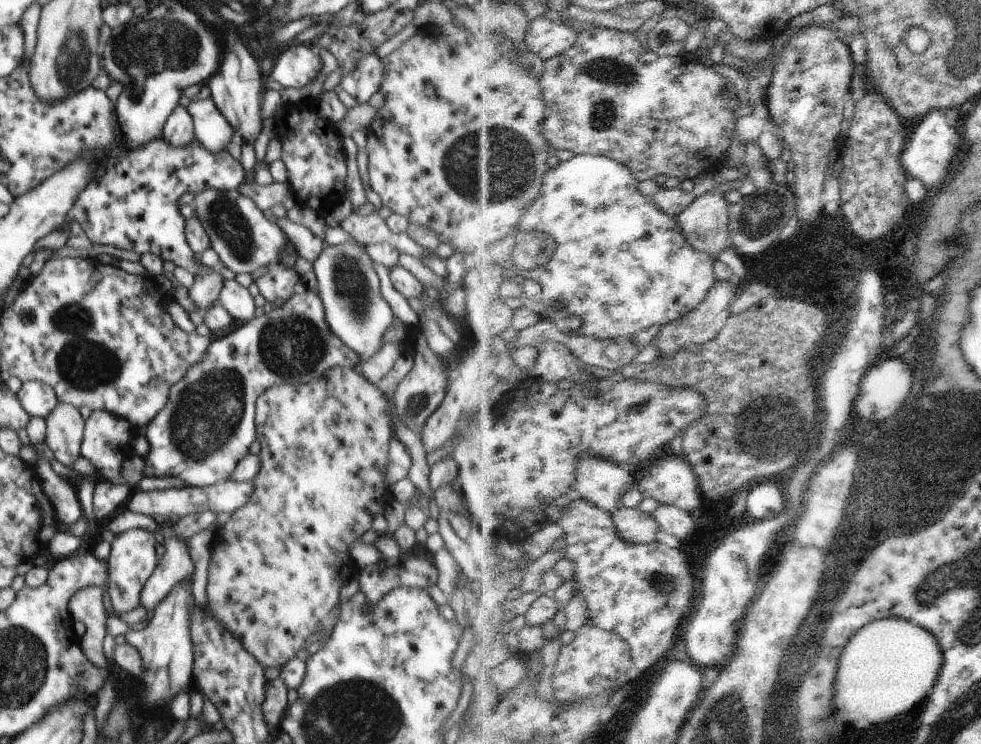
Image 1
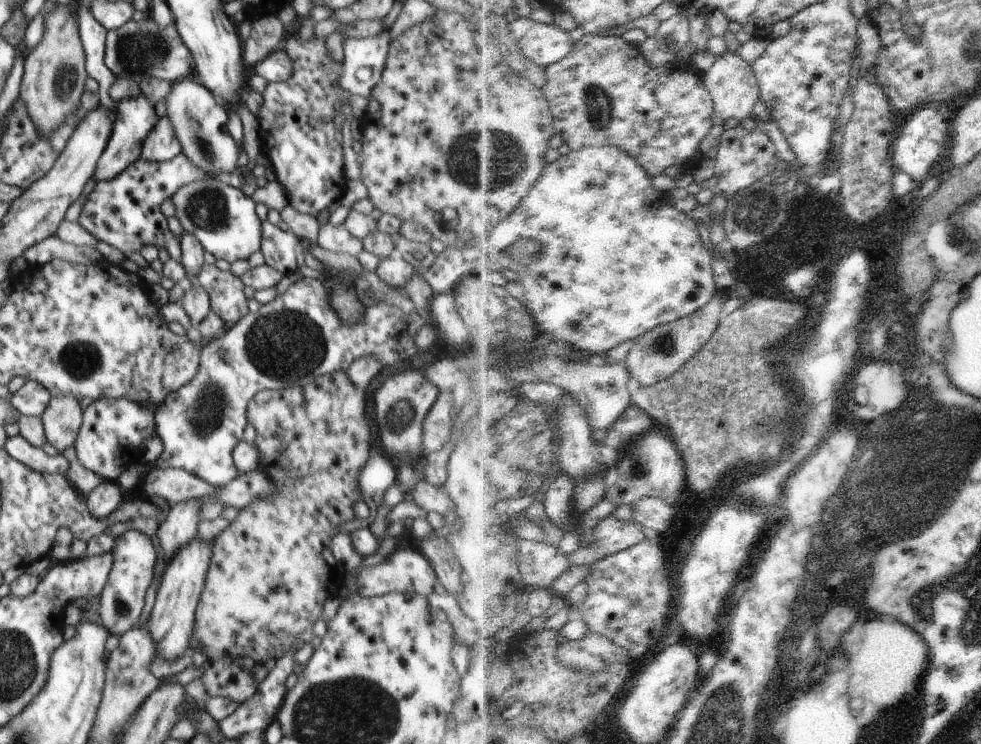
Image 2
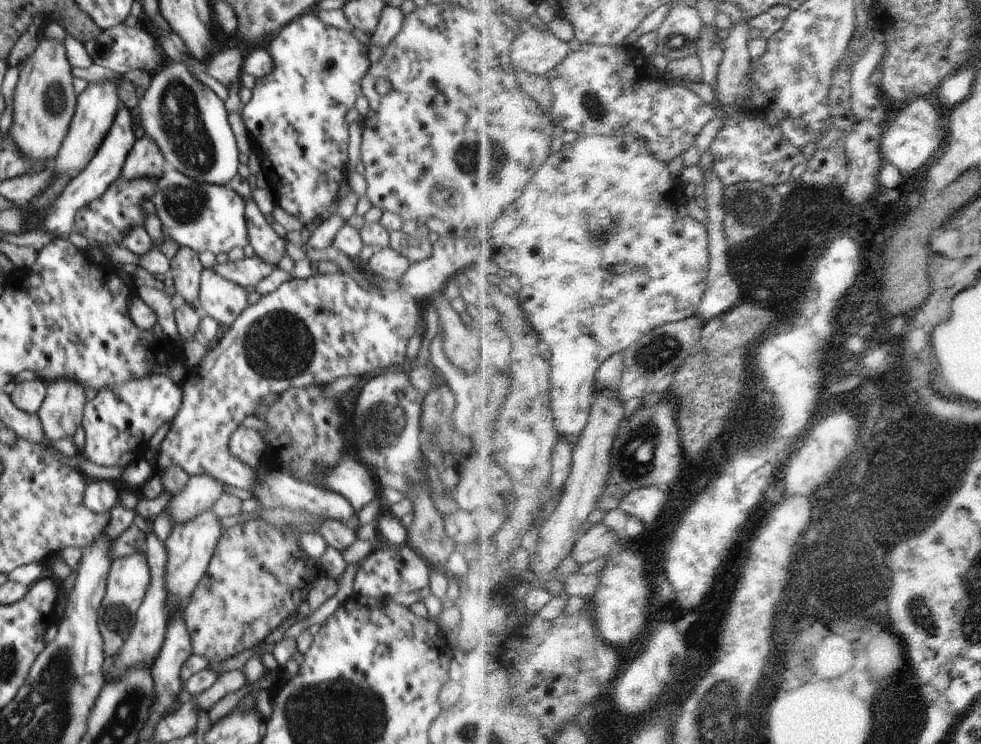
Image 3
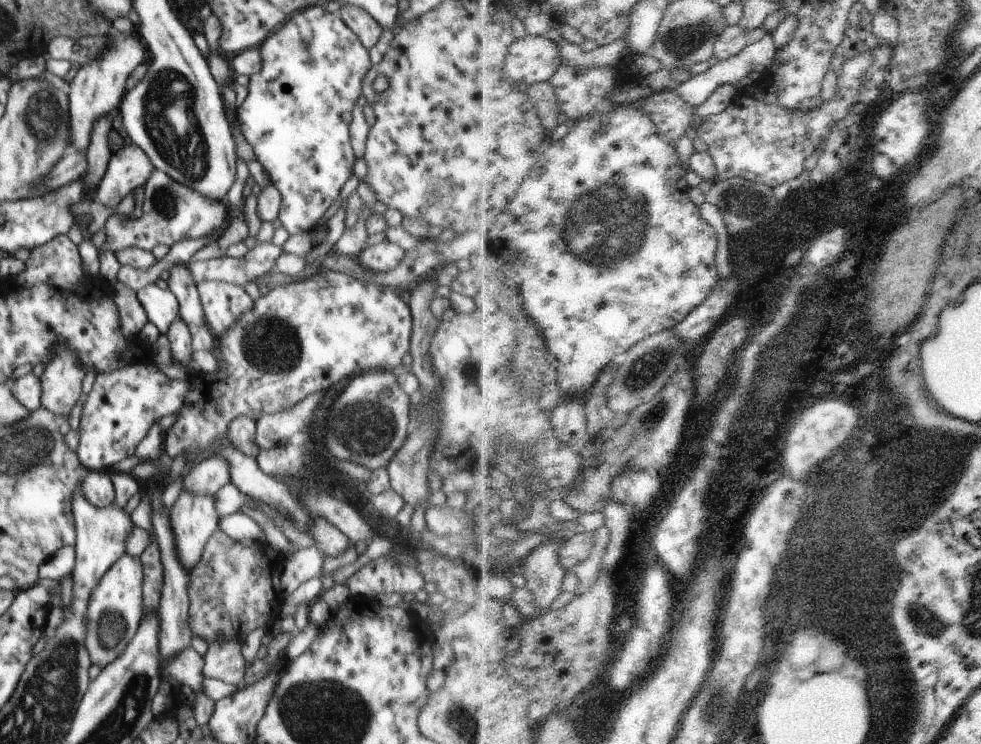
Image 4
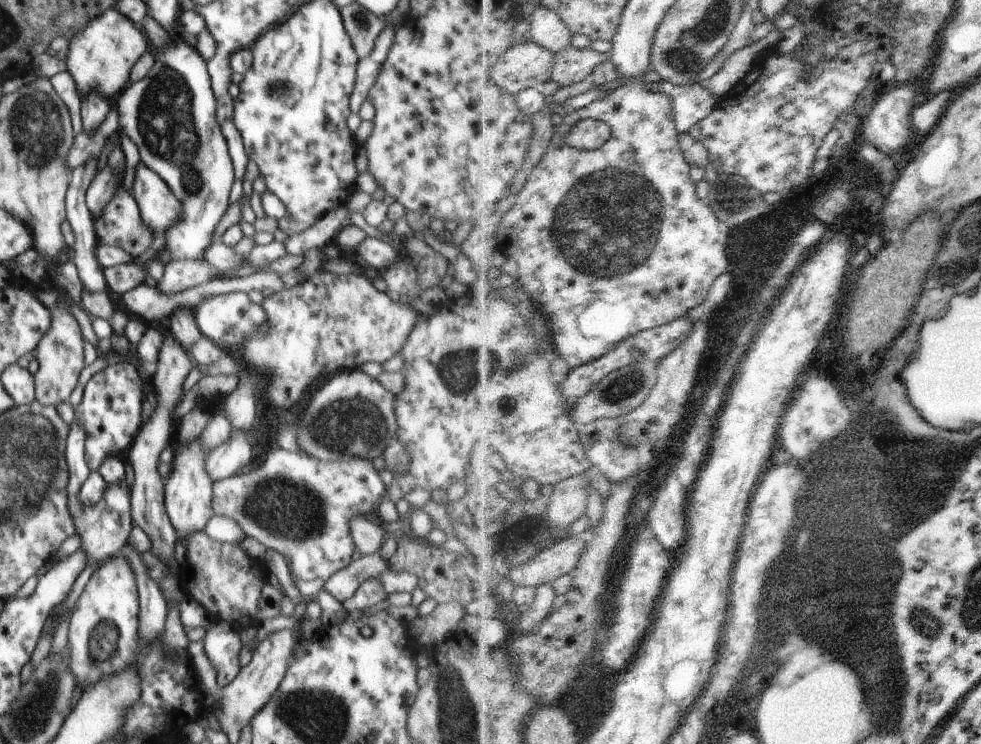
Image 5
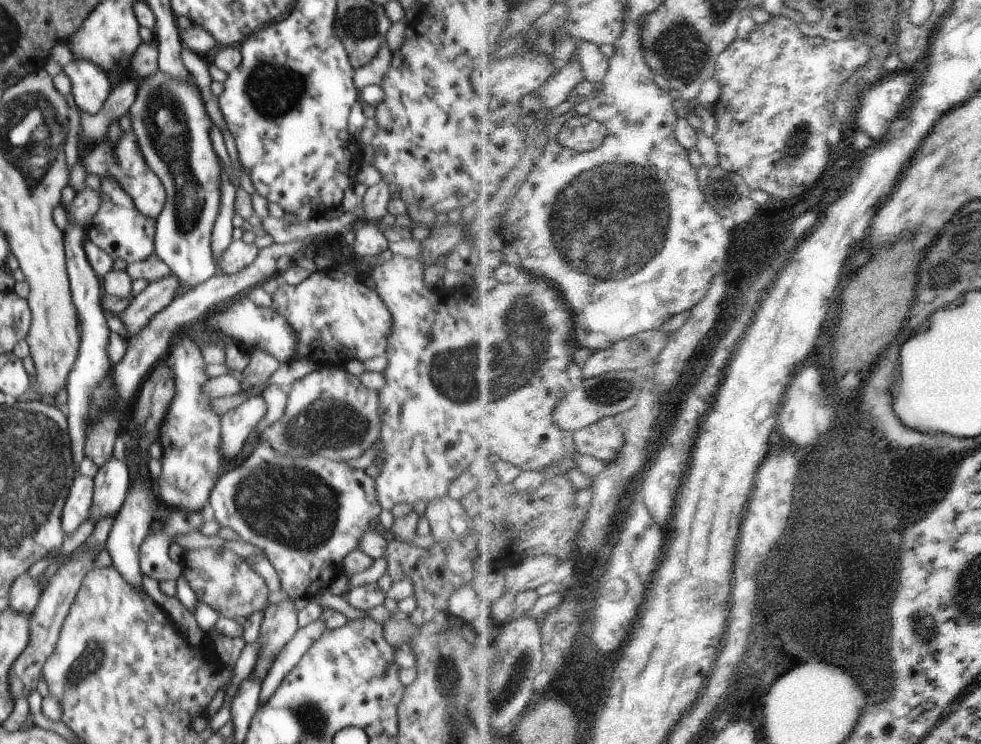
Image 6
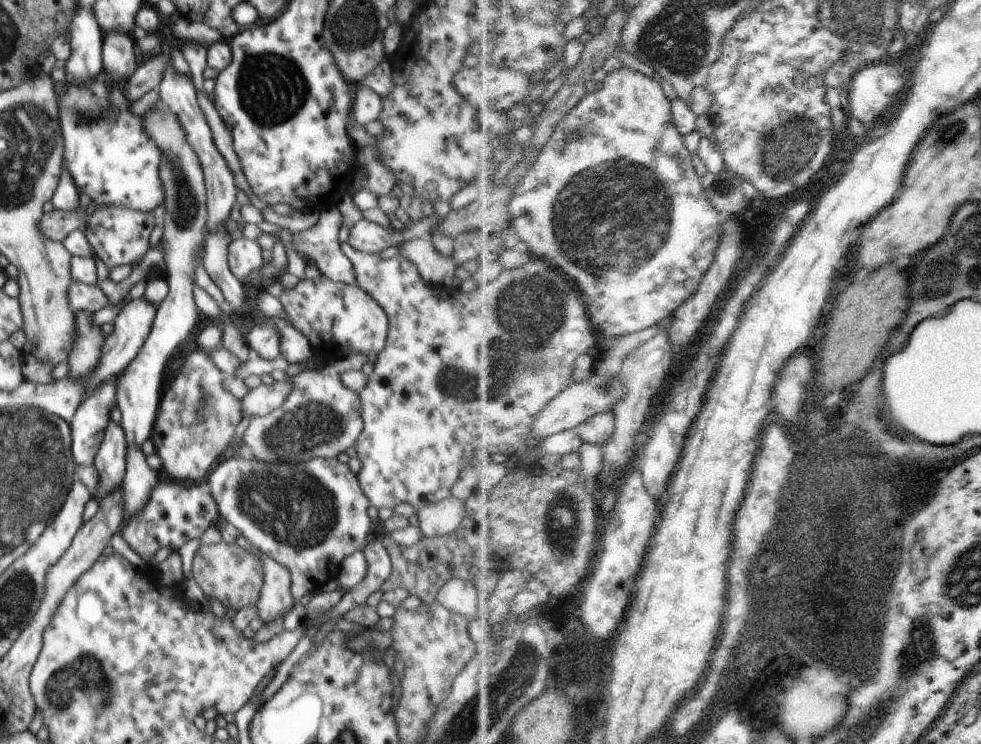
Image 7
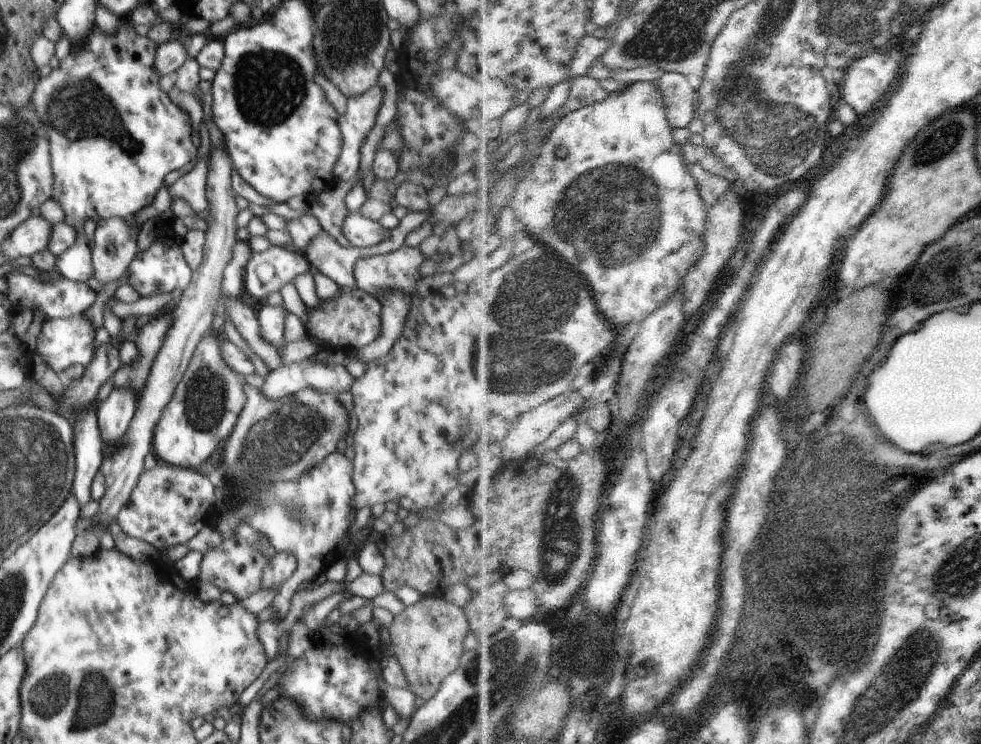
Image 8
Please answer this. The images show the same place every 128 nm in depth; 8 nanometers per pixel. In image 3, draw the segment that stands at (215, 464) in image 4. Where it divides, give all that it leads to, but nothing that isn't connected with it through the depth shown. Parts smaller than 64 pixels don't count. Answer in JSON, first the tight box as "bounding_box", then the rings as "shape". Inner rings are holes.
{"bounding_box":[165,474,225,526],"shape":[[[206,474],[190,475],[184,490],[175,494],[166,506],[165,511],[172,520],[172,526],[184,524],[211,509],[224,494],[224,486],[225,484]]]}

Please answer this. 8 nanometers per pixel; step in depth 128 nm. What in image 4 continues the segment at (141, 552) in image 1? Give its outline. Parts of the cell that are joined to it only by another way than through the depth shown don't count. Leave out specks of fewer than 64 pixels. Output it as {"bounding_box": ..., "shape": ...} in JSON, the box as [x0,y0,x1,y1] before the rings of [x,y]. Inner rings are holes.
{"bounding_box":[84,551,143,667],"shape":[[[127,551],[100,578],[94,588],[85,619],[84,645],[92,665],[106,667],[124,653],[129,641],[136,635],[143,608],[143,568],[141,559]]]}

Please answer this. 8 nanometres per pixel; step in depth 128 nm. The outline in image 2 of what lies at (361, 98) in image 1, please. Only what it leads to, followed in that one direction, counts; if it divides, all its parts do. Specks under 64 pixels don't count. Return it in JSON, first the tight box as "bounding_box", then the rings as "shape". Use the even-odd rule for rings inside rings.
{"bounding_box":[338,32,390,98],"shape":[[[387,32],[374,38],[343,42],[344,62],[338,84],[344,92],[368,98],[381,79],[390,43]]]}

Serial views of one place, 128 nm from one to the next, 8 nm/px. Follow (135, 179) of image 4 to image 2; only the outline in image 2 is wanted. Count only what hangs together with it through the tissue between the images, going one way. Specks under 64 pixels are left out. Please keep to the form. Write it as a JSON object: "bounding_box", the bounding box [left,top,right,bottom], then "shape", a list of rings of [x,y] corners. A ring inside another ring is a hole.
{"bounding_box":[140,116,182,162],"shape":[[[168,116],[160,118],[156,122],[154,130],[149,132],[147,136],[140,157],[148,162],[164,162],[182,152],[182,146],[174,134],[174,128],[172,128]]]}

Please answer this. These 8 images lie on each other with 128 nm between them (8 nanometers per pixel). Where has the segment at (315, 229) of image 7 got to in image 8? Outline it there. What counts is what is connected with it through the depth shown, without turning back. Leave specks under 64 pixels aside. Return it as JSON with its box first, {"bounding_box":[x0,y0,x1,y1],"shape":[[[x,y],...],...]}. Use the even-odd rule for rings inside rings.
{"bounding_box":[303,207,434,289],"shape":[[[429,207],[426,210],[415,213],[408,213],[406,216],[399,220],[399,225],[396,228],[389,230],[389,238],[385,238],[378,244],[373,244],[372,246],[366,247],[342,247],[332,235],[327,234],[324,230],[321,234],[318,234],[308,246],[308,249],[303,252],[305,258],[308,260],[313,271],[321,272],[328,278],[332,279],[340,289],[354,289],[357,286],[353,267],[354,264],[360,258],[370,258],[370,256],[379,256],[384,254],[389,254],[390,252],[395,252],[398,248],[401,248],[405,243],[407,235],[414,230],[416,227],[420,227],[422,220],[425,220],[431,215],[434,207]]]}

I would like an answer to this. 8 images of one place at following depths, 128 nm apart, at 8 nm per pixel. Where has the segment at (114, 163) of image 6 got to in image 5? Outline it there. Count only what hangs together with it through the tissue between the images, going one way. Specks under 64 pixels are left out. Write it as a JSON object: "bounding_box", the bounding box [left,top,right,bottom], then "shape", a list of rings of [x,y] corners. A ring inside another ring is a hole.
{"bounding_box":[132,162,182,234],"shape":[[[142,162],[136,166],[132,190],[140,218],[152,228],[152,234],[164,234],[182,216],[182,202],[174,196],[168,184]]]}

